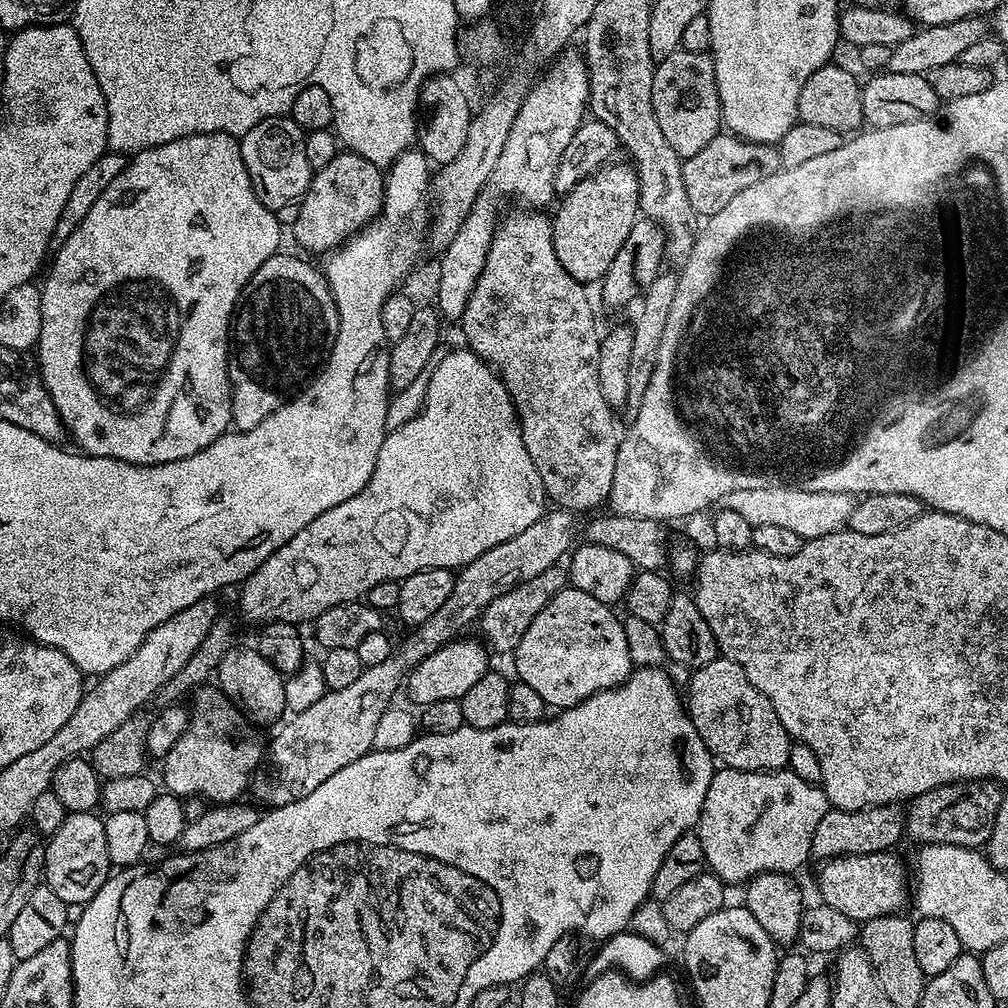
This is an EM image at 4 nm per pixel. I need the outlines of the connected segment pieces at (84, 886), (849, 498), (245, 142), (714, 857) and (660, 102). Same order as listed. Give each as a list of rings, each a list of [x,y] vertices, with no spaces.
[[[95,811],[69,812],[62,826],[46,840],[43,879],[47,888],[54,890],[54,894],[69,906],[83,906],[92,900],[114,868],[110,854],[106,854],[104,821],[96,815]]]
[[[784,488],[734,490],[734,494],[726,494],[722,504],[723,507],[742,514],[742,518],[746,518],[746,522],[750,522],[753,528],[782,526],[794,530],[794,534],[803,536],[805,540],[841,531],[856,508],[856,500],[850,492],[811,492]]]
[[[268,114],[261,118],[246,135],[239,137],[239,142],[242,162],[246,162],[246,174],[250,174],[250,182],[254,186],[254,194],[258,194],[258,202],[262,202],[262,206],[275,210],[304,199],[306,190],[312,181],[314,169],[306,158],[306,142],[304,141],[306,133],[304,129],[299,128],[293,122],[291,115],[272,115],[276,114]]]
[[[721,767],[719,770],[713,771],[710,790],[706,790],[706,802],[702,802],[702,814],[700,815],[700,823],[698,825],[698,835],[702,842],[702,850],[704,851],[704,863],[717,878],[724,881],[725,885],[728,886],[732,886],[732,884],[740,884],[739,886],[747,885],[748,881],[753,880],[755,876],[763,872],[796,874],[796,871],[804,863],[809,863],[814,830],[818,830],[818,822],[822,822],[822,818],[828,811],[830,811],[830,805],[823,787],[802,782],[802,778],[798,778],[798,774],[787,770],[778,772],[743,772],[737,768]]]
[[[678,50],[674,54],[663,57],[656,64],[654,86],[652,87],[652,101],[654,102],[654,118],[658,118],[658,126],[666,142],[681,158],[698,154],[715,136],[721,135],[722,117],[720,115],[720,99],[716,85],[716,71],[714,62],[708,52],[686,52]]]

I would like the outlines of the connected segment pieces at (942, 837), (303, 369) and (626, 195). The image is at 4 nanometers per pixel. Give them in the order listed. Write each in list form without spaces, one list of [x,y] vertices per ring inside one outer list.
[[[957,780],[955,784],[943,784],[921,796],[913,796],[906,808],[904,826],[907,839],[917,840],[917,845],[949,844],[963,848],[983,849],[994,830],[998,818],[998,806],[1005,793],[994,780]]]
[[[280,250],[277,251],[275,256],[266,258],[266,262],[262,262],[262,266],[258,266],[258,270],[252,275],[250,282],[245,286],[238,298],[236,311],[232,314],[228,338],[228,377],[232,387],[232,424],[235,431],[254,430],[254,426],[258,426],[258,422],[262,422],[262,418],[270,418],[270,414],[274,414],[274,410],[278,410],[283,404],[289,404],[297,394],[308,387],[308,383],[320,373],[320,369],[324,367],[324,363],[328,361],[328,356],[332,353],[332,347],[338,338],[339,321],[338,306],[334,302],[334,294],[330,290],[328,280],[324,277],[323,271],[317,265],[315,268],[314,265],[307,264],[306,261],[299,260],[296,256],[287,256],[284,250]]]
[[[626,162],[616,163],[603,165],[595,174],[587,176],[578,186],[565,193],[556,214],[552,216],[552,237],[558,262],[562,263],[572,278],[583,284],[591,284],[590,282],[594,281],[597,283],[603,279],[640,214],[640,183],[637,180],[636,169]]]

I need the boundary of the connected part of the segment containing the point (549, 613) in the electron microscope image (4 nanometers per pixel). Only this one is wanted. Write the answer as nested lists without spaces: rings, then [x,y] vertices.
[[[571,586],[564,588],[530,622],[526,634],[522,634],[522,642],[518,642],[514,653],[516,672],[519,683],[530,686],[552,710],[563,710],[578,706],[586,698],[598,694],[602,690],[617,688],[628,680],[634,671],[630,649],[626,644],[624,621],[616,617],[609,605],[598,602],[598,598],[590,598],[590,594],[582,594],[582,590]]]

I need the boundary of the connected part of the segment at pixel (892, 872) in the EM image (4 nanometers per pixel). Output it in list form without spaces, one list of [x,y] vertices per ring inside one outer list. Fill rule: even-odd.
[[[895,851],[871,852],[870,854],[858,854],[857,856],[837,856],[835,860],[827,861],[820,872],[820,896],[819,899],[826,906],[839,910],[846,914],[846,918],[857,922],[863,922],[870,918],[882,918],[883,916],[895,916],[903,913],[904,903],[910,900],[910,872],[904,869],[902,861],[896,857]]]

